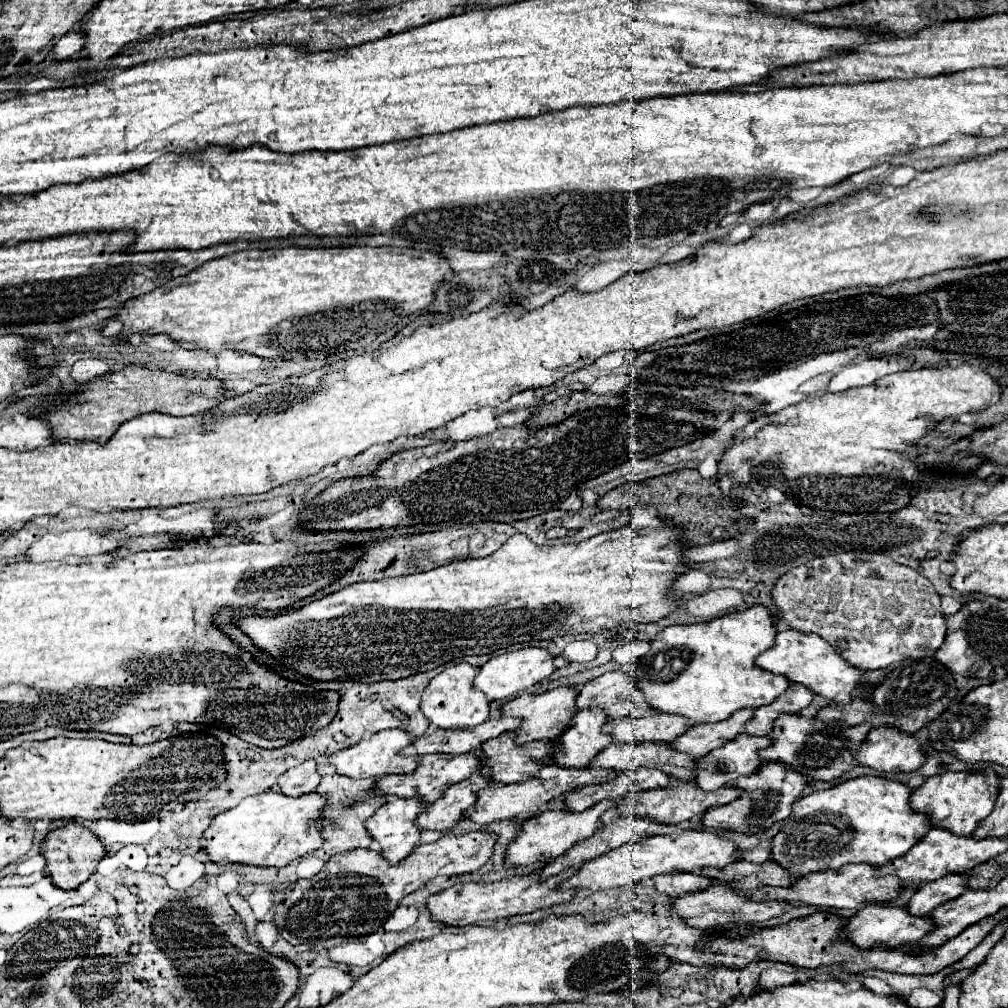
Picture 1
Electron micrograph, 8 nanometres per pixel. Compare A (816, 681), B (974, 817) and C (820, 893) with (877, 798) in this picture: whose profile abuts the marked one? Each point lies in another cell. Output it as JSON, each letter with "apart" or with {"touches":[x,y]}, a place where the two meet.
{"A":"apart","B":{"touches":[919,811]},"C":{"touches":[849,863]}}

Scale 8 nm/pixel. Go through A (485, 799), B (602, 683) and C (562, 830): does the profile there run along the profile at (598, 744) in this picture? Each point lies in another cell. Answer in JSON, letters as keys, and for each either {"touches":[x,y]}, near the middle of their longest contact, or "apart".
{"A":{"touches":[567,766]},"B":{"touches":[595,706]},"C":"apart"}

